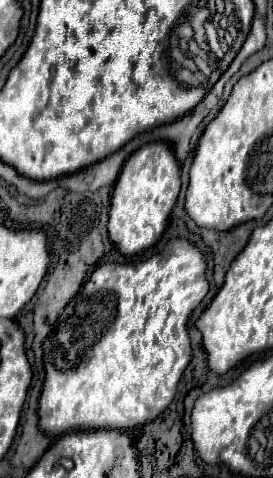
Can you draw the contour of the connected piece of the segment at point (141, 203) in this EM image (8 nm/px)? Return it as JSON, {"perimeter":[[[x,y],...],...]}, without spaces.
{"perimeter":[[[151,142],[133,152],[115,182],[109,210],[109,238],[123,254],[137,254],[151,248],[163,234],[167,218],[181,190],[179,164],[171,148],[163,142]]]}

